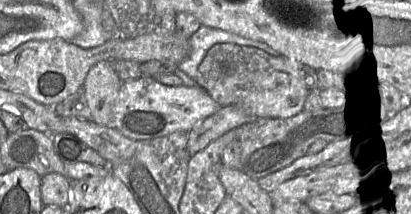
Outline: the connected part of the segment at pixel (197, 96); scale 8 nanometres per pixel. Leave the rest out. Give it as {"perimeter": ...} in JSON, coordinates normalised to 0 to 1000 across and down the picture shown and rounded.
{"perimeter":[[[348,350],[328,374],[297,379],[273,500],[270,589],[328,659],[365,654],[428,612],[460,617],[538,500],[482,397],[411,402]]]}

